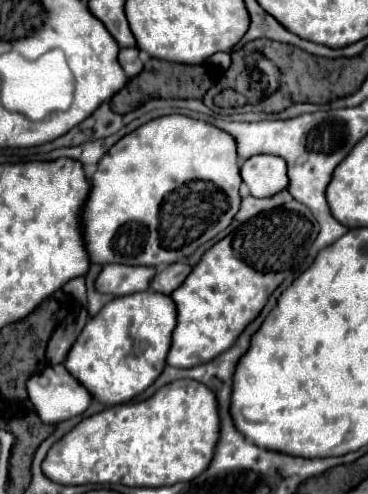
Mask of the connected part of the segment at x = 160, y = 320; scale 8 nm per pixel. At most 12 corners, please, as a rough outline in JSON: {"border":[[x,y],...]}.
{"border":[[117,296],[65,366],[97,402],[125,404],[163,372],[177,308]]}

